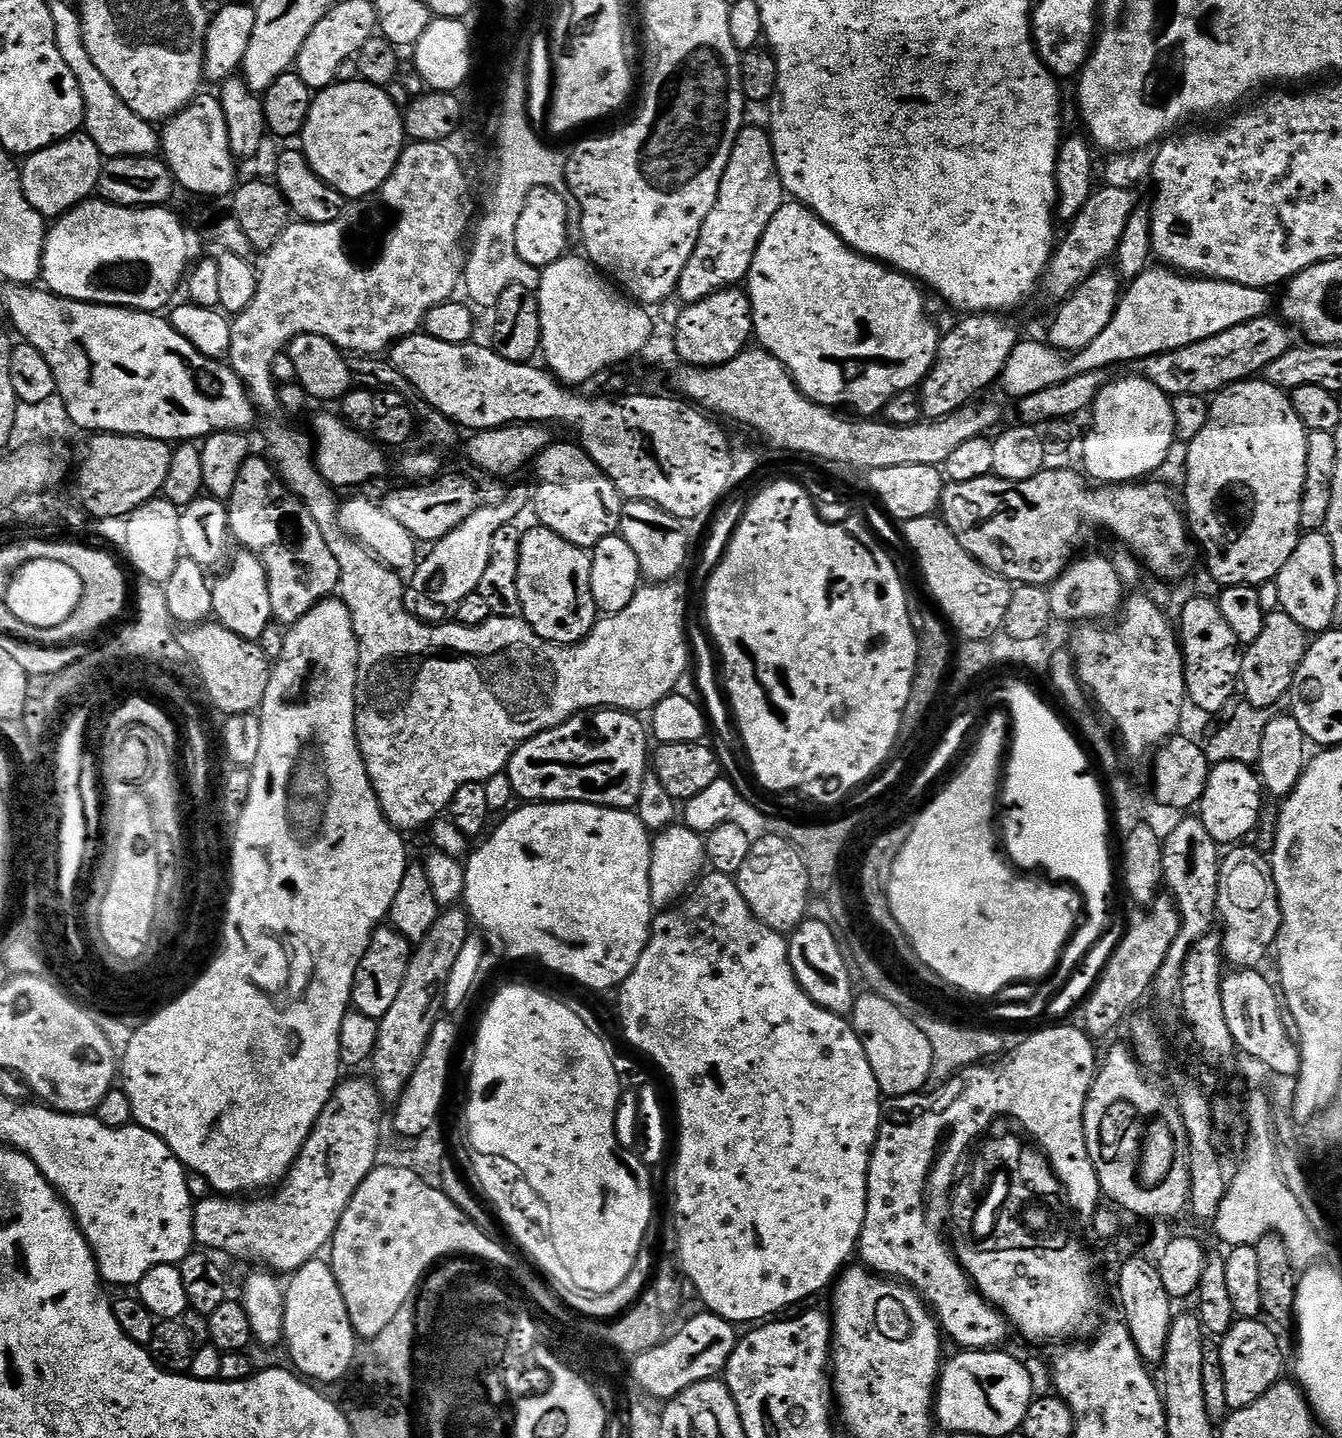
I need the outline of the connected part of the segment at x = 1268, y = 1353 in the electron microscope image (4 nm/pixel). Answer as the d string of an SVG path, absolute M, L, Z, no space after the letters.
M1240 1318L1219 1341L1229 1409L1250 1406L1250 1402L1258 1402L1258 1398L1262 1398L1266 1390L1281 1383L1284 1360L1280 1357L1280 1340L1267 1326L1269 1327L1260 1318Z

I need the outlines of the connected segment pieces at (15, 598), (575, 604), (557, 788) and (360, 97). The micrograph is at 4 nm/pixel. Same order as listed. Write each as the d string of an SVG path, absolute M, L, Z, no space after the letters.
M29 559L13 576L6 601L14 618L22 618L26 626L35 628L53 628L62 626L74 610L78 610L78 602L82 602L84 583L66 562L50 562L49 560Z
M535 526L520 537L518 602L520 616L538 634L555 644L576 644L591 632L598 619L590 590L592 557L585 549L566 542L554 530Z
M617 708L571 716L562 726L554 726L530 738L510 758L506 773L515 795L524 802L571 802L597 804L603 808L632 810L637 807L644 776L650 772L650 732L639 715Z
M359 78L337 82L315 93L310 114L304 123L303 140L304 157L308 159L318 178L334 186L334 190L341 192L349 201L355 202L373 196L395 170L406 147L404 118L401 109L388 97L385 89L375 88Z

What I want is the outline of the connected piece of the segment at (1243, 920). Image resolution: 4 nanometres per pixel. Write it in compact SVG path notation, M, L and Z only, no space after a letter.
M1244 844L1229 849L1221 859L1219 872L1219 892L1217 913L1220 917L1223 932L1223 952L1225 961L1235 969L1255 969L1271 953L1276 938L1281 930L1280 899L1276 894L1272 867L1269 859L1251 845Z

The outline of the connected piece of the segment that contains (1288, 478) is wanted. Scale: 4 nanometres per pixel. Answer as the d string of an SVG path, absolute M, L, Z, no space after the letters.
M1253 378L1238 381L1227 388L1221 389L1211 397L1208 406L1206 426L1198 434L1198 438L1187 441L1189 457L1186 458L1186 474L1182 485L1184 500L1182 508L1186 513L1186 523L1190 529L1190 535L1197 545L1204 547L1204 556L1208 559L1206 570L1224 588L1238 586L1239 584L1251 584L1259 586L1268 580L1275 580L1277 574L1286 566L1290 554L1298 546L1302 529L1300 527L1300 503L1302 502L1302 486L1306 482L1306 442L1308 441L1308 429L1305 428L1302 418L1294 414L1292 397L1283 388L1275 388L1267 379Z

